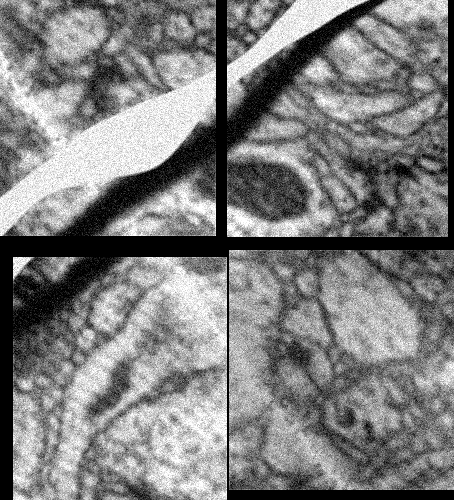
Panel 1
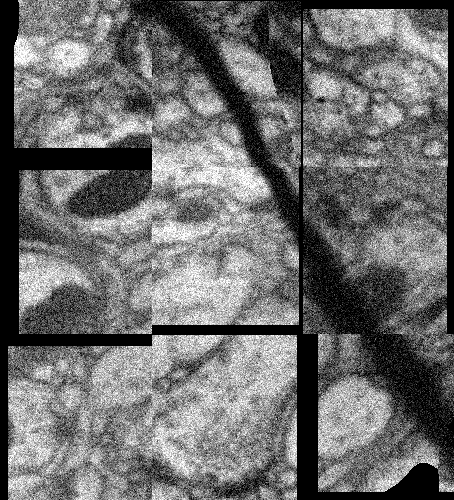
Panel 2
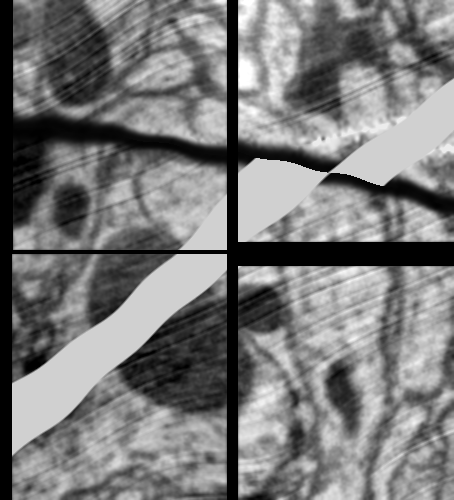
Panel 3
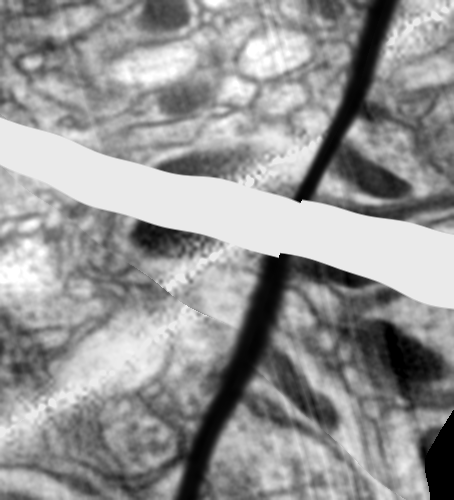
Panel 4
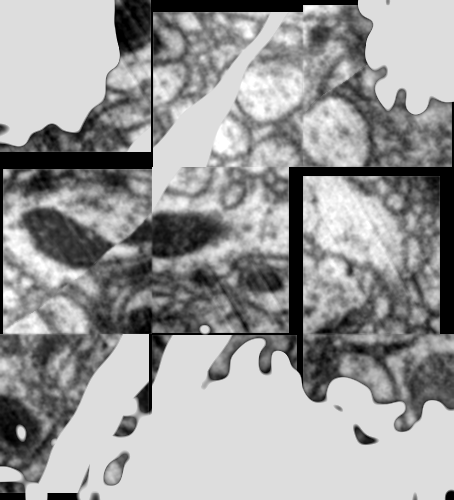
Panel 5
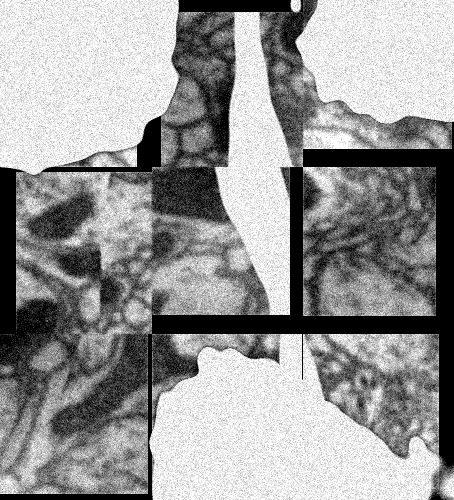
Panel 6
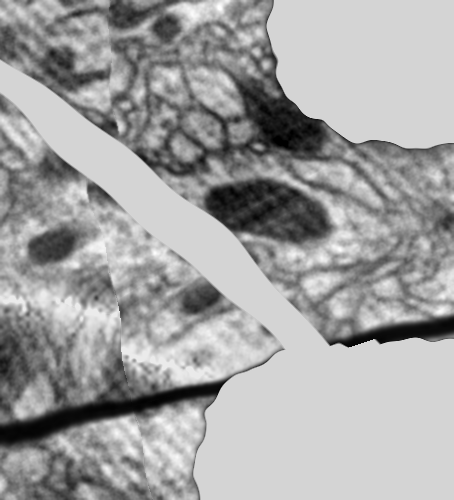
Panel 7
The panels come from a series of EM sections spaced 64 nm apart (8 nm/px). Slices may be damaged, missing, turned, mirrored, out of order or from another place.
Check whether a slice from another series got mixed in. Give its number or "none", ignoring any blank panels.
3

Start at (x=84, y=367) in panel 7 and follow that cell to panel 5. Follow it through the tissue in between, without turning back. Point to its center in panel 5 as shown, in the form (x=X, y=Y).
(x=70, y=319)

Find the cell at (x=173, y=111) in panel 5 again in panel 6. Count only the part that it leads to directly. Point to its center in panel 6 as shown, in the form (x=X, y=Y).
(x=197, y=139)

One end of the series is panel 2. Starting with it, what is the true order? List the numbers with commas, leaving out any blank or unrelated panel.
2, 5, 1, 4, 6, 7

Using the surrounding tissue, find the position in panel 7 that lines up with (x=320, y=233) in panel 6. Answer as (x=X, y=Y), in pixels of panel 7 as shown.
(x=341, y=270)

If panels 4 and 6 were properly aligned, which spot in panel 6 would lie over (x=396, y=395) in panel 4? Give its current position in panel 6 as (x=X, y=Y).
(x=14, y=362)

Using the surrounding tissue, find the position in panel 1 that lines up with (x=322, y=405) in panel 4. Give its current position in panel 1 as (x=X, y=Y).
(x=95, y=400)

